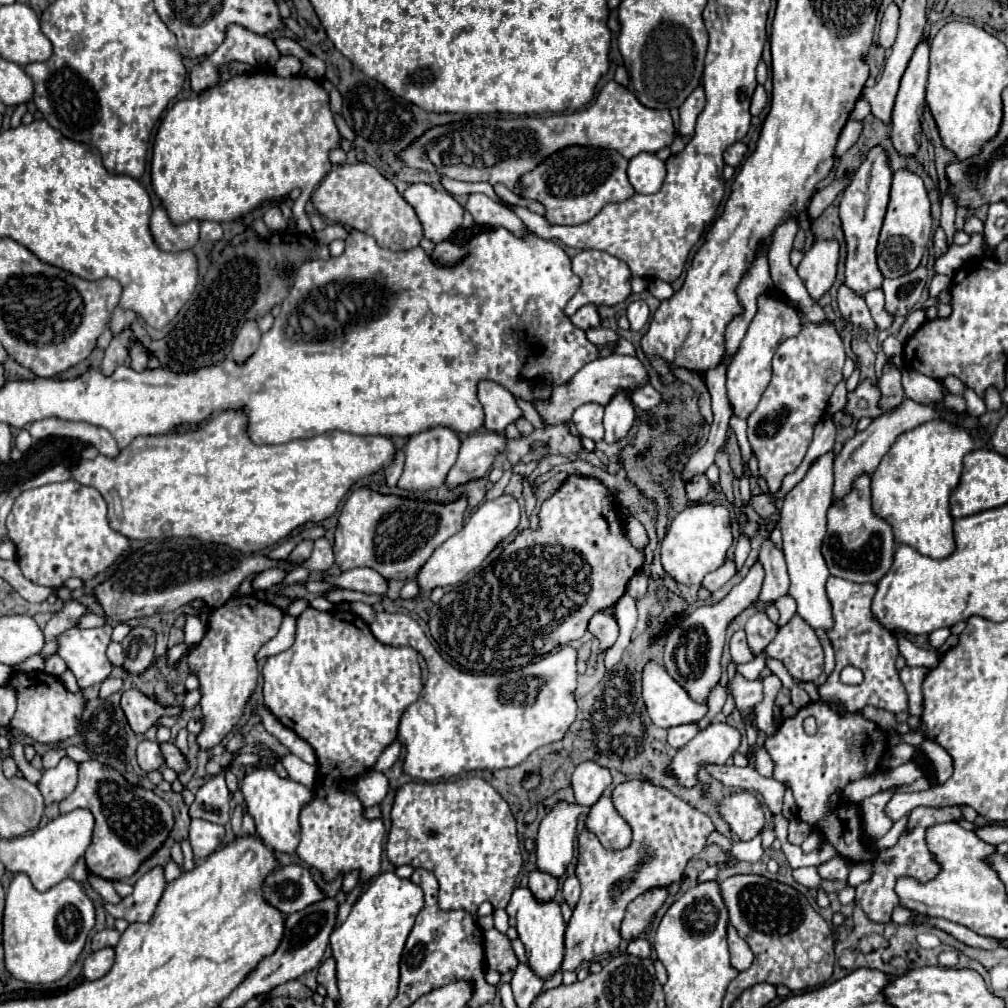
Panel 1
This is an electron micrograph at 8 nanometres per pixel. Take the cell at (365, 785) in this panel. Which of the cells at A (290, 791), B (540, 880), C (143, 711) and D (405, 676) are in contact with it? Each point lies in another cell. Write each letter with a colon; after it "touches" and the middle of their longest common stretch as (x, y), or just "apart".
A: apart
B: apart
C: apart
D: touches (353, 790)

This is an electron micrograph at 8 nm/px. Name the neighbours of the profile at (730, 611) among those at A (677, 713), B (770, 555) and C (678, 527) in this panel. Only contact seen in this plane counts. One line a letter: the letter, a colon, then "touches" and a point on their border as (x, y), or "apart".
A: touches (682, 686)
B: touches (762, 580)
C: apart

